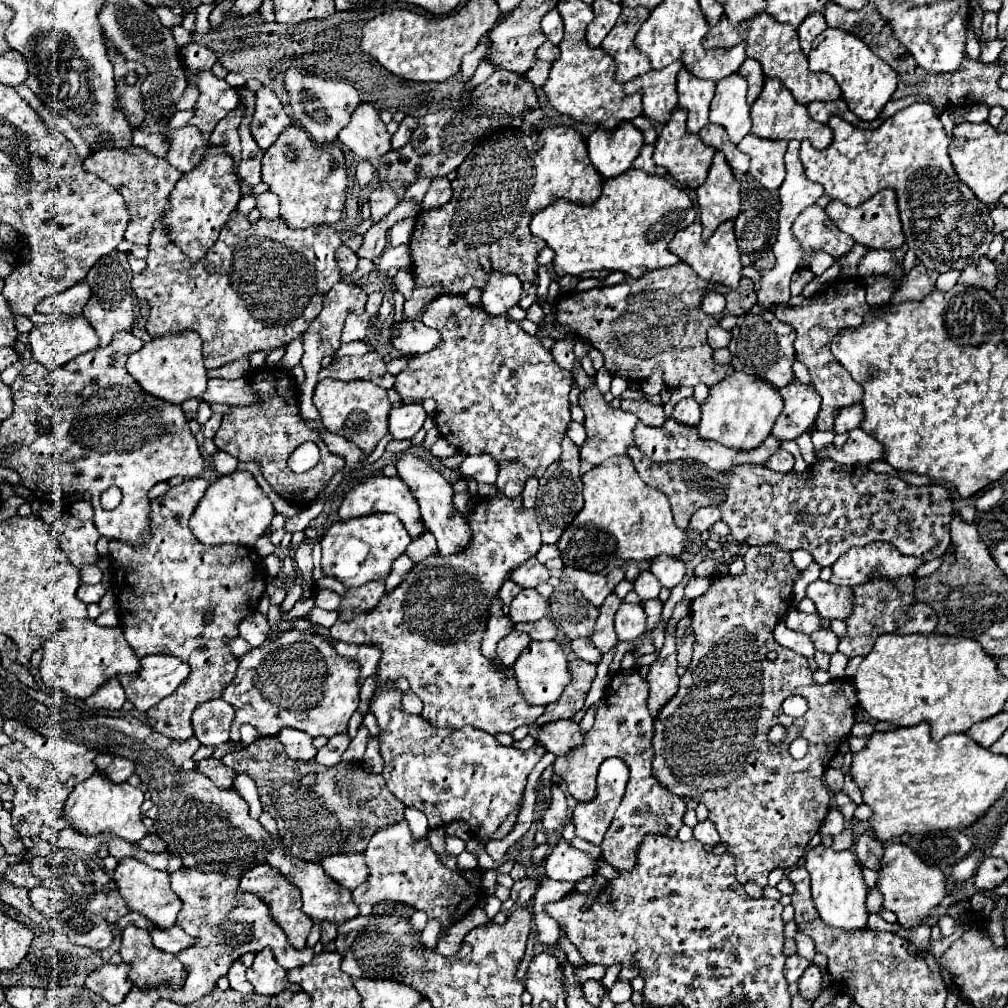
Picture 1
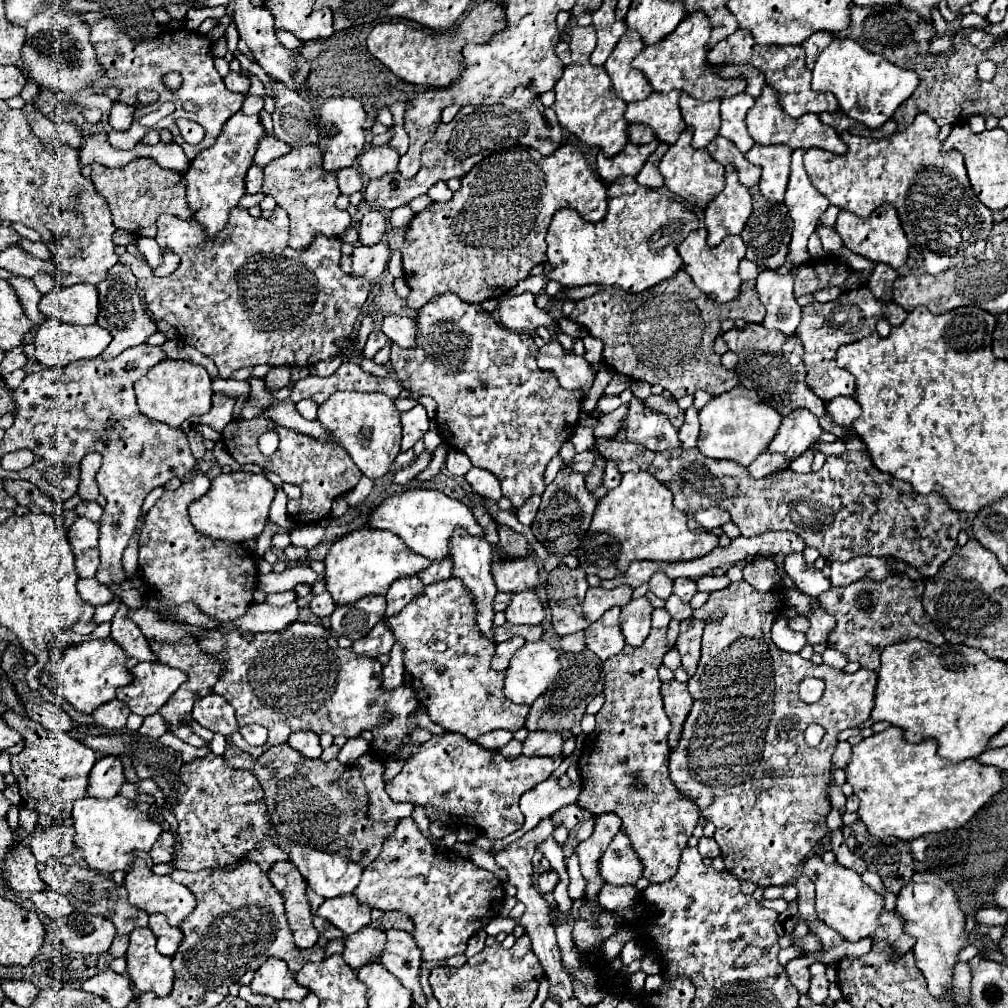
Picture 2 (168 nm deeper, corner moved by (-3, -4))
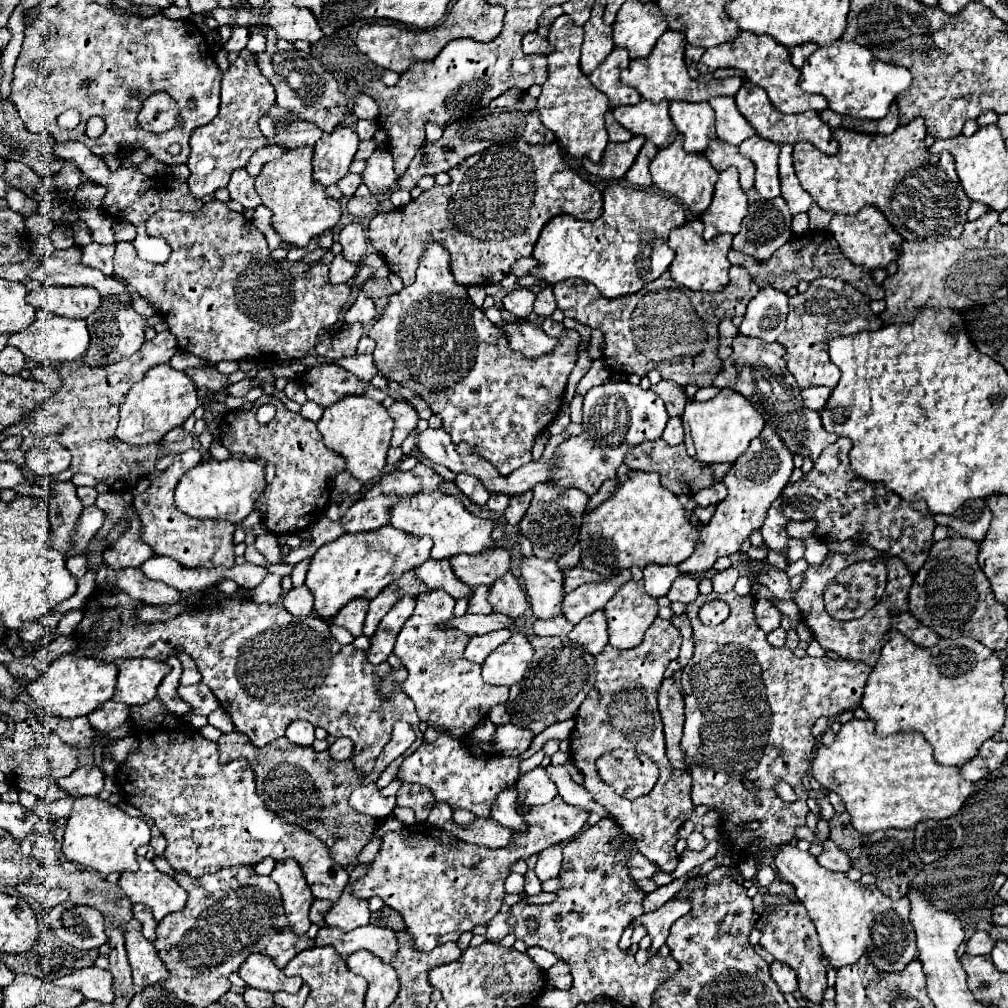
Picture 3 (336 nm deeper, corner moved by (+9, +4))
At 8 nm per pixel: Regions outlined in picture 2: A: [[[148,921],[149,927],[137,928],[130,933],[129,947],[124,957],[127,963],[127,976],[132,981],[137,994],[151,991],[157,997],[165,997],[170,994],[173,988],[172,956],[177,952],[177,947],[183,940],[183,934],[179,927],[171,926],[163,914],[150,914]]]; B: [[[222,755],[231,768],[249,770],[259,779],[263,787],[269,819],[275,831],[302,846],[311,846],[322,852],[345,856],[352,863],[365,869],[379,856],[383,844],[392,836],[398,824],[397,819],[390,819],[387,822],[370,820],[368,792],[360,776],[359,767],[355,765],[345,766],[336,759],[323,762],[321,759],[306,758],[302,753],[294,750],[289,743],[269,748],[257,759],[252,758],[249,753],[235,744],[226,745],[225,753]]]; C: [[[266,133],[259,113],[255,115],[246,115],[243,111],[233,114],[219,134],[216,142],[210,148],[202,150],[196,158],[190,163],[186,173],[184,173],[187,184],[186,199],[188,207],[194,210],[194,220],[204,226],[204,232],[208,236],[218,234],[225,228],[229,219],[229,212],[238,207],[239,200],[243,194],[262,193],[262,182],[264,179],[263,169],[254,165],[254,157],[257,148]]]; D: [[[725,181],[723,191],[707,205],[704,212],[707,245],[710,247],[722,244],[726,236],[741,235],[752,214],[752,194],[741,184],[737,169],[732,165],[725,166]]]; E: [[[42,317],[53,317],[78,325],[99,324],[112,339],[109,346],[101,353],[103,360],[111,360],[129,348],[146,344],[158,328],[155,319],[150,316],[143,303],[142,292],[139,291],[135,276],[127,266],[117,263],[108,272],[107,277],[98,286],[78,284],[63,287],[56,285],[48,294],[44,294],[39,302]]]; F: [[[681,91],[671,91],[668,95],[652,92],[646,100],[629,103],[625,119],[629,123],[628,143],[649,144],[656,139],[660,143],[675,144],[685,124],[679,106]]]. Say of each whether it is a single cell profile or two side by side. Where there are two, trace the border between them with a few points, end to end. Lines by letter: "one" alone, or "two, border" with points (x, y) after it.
A: two, border (147, 927), (155, 937), (157, 950), (171, 957)
B: one
C: two, border (253, 165), (246, 171), (244, 178), (244, 190), (246, 192)
D: one
E: two, border (96, 287), (99, 302), (96, 323)
F: two, border (629, 123), (643, 123), (656, 138)

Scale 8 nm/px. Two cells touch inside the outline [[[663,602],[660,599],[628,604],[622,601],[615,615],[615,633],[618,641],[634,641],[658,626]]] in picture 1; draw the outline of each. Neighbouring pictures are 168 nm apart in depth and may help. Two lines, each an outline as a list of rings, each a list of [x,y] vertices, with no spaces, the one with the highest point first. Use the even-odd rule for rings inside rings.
[[[660,599],[648,600],[643,603],[643,607],[647,616],[646,624],[649,632],[660,623],[663,602]]]
[[[622,601],[615,615],[615,633],[618,641],[634,641],[647,633],[647,616],[643,603],[628,604]]]

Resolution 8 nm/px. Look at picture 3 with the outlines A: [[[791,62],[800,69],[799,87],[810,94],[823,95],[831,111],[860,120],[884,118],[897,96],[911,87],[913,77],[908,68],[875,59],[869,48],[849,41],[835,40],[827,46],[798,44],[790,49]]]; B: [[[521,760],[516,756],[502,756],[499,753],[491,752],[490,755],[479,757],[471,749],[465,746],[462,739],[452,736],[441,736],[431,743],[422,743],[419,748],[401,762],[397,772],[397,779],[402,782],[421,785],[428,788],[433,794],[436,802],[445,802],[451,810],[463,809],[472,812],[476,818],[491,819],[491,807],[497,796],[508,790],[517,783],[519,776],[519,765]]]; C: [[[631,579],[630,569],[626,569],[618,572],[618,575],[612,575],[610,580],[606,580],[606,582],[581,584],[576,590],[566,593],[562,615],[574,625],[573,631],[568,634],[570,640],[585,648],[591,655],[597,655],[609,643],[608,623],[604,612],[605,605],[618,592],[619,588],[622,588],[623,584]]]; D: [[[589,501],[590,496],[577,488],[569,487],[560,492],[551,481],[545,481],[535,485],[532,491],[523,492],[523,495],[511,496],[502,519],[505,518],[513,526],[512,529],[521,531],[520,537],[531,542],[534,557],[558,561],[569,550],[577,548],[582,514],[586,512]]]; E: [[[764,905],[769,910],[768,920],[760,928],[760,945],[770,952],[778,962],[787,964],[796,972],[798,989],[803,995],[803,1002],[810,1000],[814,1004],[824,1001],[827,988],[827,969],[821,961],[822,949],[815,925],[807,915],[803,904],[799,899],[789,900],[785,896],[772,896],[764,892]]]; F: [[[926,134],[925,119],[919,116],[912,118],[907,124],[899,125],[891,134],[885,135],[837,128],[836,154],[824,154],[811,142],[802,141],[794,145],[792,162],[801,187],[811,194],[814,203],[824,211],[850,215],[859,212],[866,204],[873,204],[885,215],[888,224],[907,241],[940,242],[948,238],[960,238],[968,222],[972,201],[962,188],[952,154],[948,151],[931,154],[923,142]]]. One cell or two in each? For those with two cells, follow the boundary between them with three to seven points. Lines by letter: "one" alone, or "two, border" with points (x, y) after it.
A: two, border (819, 47), (804, 60), (800, 69)
B: one
C: two, border (603, 609), (598, 609), (583, 616), (574, 625)
D: two, border (532, 491), (530, 502), (516, 525), (517, 527)
E: one
F: one

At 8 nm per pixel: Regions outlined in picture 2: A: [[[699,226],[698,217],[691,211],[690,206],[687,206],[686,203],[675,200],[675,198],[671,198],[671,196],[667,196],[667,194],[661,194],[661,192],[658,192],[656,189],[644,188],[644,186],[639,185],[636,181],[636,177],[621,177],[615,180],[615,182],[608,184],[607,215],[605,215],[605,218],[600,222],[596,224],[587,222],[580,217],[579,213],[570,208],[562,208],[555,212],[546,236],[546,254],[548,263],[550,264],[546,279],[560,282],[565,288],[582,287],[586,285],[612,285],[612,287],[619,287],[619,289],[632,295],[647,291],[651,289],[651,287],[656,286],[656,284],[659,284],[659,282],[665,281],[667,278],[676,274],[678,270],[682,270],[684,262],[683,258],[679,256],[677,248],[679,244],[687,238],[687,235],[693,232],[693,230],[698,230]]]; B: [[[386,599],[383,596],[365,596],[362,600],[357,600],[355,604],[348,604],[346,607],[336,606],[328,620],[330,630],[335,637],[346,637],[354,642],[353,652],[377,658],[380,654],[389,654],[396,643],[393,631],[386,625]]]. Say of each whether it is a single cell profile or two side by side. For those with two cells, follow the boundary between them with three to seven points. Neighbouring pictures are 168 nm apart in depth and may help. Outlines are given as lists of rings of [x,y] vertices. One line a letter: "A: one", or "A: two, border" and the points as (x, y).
A: one
B: two, border (383, 619), (368, 632), (354, 643)

